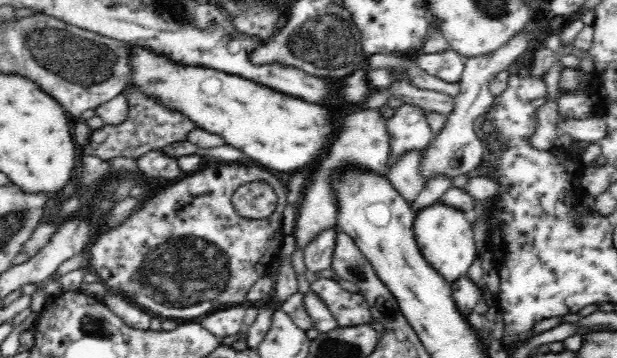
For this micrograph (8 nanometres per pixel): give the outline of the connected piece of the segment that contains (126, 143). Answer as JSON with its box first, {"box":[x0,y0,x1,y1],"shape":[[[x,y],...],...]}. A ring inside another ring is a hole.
{"box":[83,86,197,161],"shape":[[[138,86],[128,87],[124,94],[128,102],[128,117],[118,125],[104,124],[93,130],[90,141],[83,146],[84,155],[93,155],[104,161],[114,157],[136,160],[150,151],[161,151],[167,145],[187,141],[188,133],[197,128],[184,114],[164,106],[154,98],[148,98]]]}

